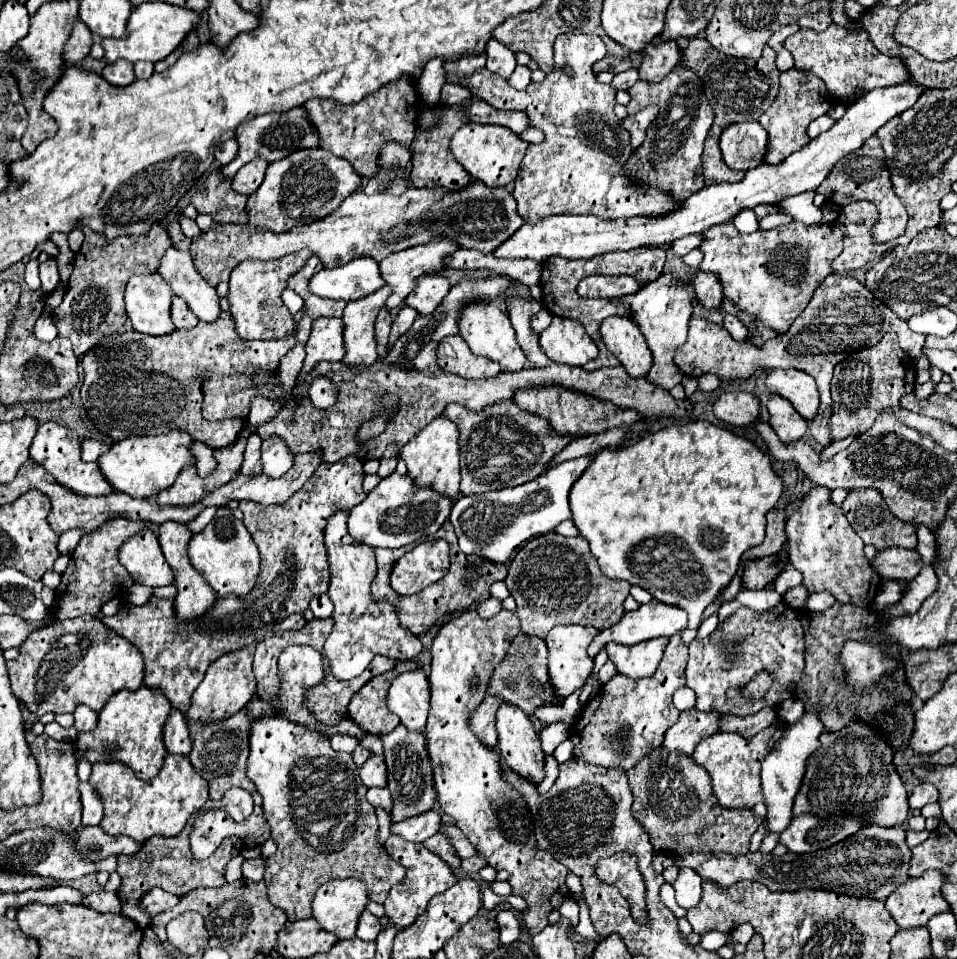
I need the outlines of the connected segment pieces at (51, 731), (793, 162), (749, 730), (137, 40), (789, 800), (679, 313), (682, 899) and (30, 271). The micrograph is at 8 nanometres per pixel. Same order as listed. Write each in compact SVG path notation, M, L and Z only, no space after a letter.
M53 721L53 723L45 725L45 735L49 735L49 737L55 739L55 741L75 741L79 733L77 733L75 727L65 729L65 727L61 727L61 725L57 725L57 723Z
M907 81L907 85L891 85L887 89L873 89L859 97L851 107L847 107L845 115L817 139L811 139L809 145L787 157L779 165L759 165L749 169L745 179L739 183L719 183L711 187L703 187L683 201L683 207L663 217L629 217L629 219L601 219L593 215L553 215L541 219L535 225L525 223L513 237L509 237L503 245L497 247L495 257L501 259L535 259L539 263L547 261L551 255L559 255L565 259L591 259L609 251L631 251L643 245L665 245L689 233L703 233L711 225L733 219L741 209L751 209L761 203L777 205L783 199L817 189L817 185L831 173L833 165L843 159L847 153L859 149L869 137L877 133L891 117L907 111L915 105L915 101L925 91L917 81Z
M765 707L747 717L735 717L735 715L721 715L721 729L719 731L733 731L743 737L753 737L765 727L769 727L773 721L777 721L777 711L771 707Z
M143 3L133 9L131 19L129 19L129 37L127 39L103 39L101 45L105 49L105 61L115 63L117 59L127 59L131 63L135 61L161 61L167 55L171 55L183 39L195 31L197 23L201 21L201 13L193 9L183 9L175 7L169 3Z
M805 711L803 717L795 725L785 727L779 743L775 743L771 753L765 757L765 761L761 765L761 785L763 785L763 793L765 793L765 805L769 809L769 813L765 817L769 833L781 833L789 827L789 823L793 819L793 815L791 815L793 799L795 799L795 795L801 787L801 779L805 775L805 763L815 753L815 749L819 749L819 735L823 731L825 731L825 727L819 721L819 711Z
M663 273L655 281L647 283L639 293L621 297L623 303L629 303L633 309L633 321L637 321L641 333L647 339L647 345L653 353L653 367L647 373L647 379L655 385L663 385L663 389L671 389L681 383L681 371L673 363L675 349L681 347L687 339L687 325L693 313L691 305L691 293L687 283L677 279L673 273Z
M679 869L679 877L673 883L677 903L685 909L691 909L701 899L701 877L693 869Z
M31 259L27 265L25 265L25 283L31 287L31 289L39 289L39 261L37 259Z

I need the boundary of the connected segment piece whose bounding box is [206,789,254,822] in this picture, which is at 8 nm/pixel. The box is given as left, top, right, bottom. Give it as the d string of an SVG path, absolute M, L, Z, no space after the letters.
M229 789L225 793L225 797L218 801L208 800L207 805L216 805L216 808L223 808L223 811L227 811L233 821L241 822L247 819L253 812L254 802L252 795L247 793L245 789Z

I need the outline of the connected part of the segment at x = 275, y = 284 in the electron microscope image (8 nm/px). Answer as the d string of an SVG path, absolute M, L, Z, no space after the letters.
M301 249L299 253L291 253L279 261L243 261L233 269L229 281L229 303L241 339L283 339L293 331L295 321L283 305L281 293L287 289L287 279L301 271L311 255L313 253L307 253L307 249Z

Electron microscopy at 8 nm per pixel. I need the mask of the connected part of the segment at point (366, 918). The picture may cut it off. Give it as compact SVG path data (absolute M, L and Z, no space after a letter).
M365 911L365 913L361 915L361 919L359 919L357 937L359 937L361 941L375 941L377 935L379 935L379 931L381 931L381 921L379 921L375 915L371 915L369 911Z

